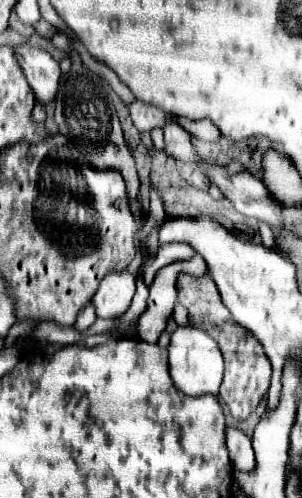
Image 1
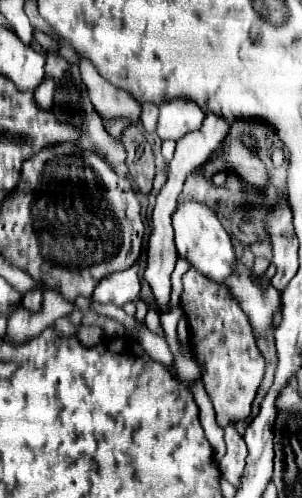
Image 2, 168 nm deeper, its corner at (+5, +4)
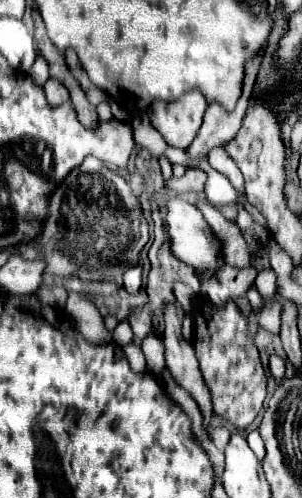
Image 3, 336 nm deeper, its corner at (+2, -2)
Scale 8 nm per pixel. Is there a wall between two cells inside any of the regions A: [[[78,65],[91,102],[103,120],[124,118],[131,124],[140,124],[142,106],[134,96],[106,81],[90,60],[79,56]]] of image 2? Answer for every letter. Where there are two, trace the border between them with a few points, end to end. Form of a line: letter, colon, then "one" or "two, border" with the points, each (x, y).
A: one

